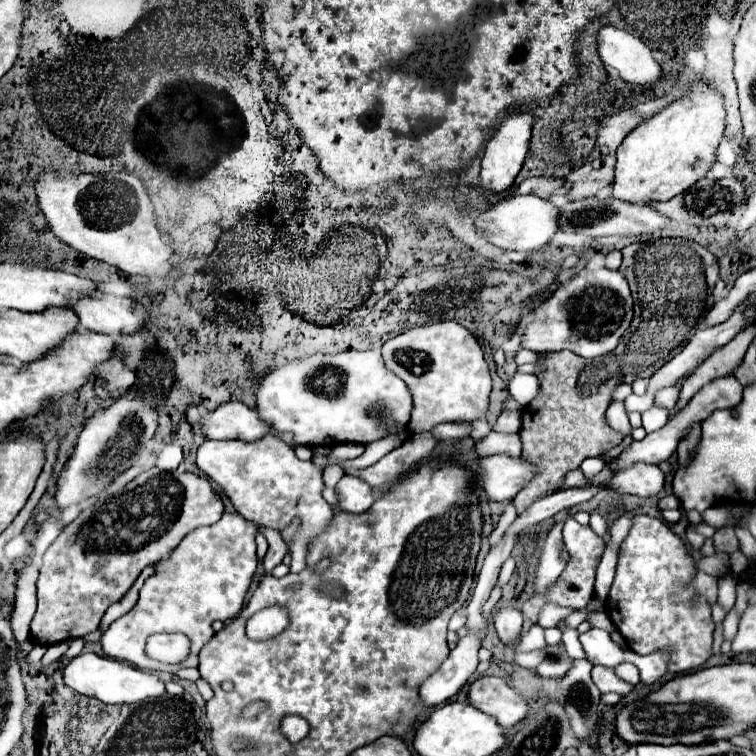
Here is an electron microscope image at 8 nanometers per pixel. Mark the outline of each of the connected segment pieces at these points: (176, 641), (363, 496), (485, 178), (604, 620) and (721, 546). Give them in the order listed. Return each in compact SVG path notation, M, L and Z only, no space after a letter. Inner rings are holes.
M153 634L145 644L145 652L149 658L167 664L183 662L189 656L189 650L191 642L183 634L169 634L169 638L165 634Z
M343 476L335 486L335 494L337 494L337 508L351 514L365 512L375 500L367 482L353 476Z
M515 112L503 118L503 122L497 126L495 134L485 146L485 154L481 160L481 176L479 176L479 186L491 192L503 192L507 190L513 180L517 178L523 160L529 150L529 140L531 140L531 128L535 124L535 114L533 112Z
M605 611L589 614L589 618L587 618L587 621L590 623L592 628L595 627L607 629L608 633L616 630L609 614L607 614L607 612Z
M729 526L719 528L719 530L715 532L715 536L713 536L713 542L715 542L715 550L719 550L719 552L731 554L731 552L737 550L735 532L733 532L733 528L729 528Z

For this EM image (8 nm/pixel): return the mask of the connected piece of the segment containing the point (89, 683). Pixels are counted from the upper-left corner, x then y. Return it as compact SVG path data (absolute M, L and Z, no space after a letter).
M93 652L79 654L77 658L73 658L63 670L63 682L71 690L91 696L91 698L97 698L103 704L131 704L131 702L139 702L145 698L157 698L165 692L163 682L155 674L143 672L127 662L97 656Z

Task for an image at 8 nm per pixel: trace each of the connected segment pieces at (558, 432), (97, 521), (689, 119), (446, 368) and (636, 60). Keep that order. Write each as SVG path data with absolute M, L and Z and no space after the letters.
M661 238L657 242L629 244L621 250L623 262L619 272L629 282L635 302L633 322L619 346L601 358L585 360L569 350L539 356L535 362L541 372L537 396L521 412L521 460L535 466L531 482L515 496L517 512L533 504L533 498L553 492L569 470L589 456L599 456L603 450L617 446L623 436L605 424L605 408L609 406L611 390L619 382L653 376L665 362L679 354L687 344L687 334L705 312L707 284L703 264L689 240Z
M153 468L143 472L125 486L123 494L101 498L93 506L85 508L71 524L63 528L63 532L47 548L37 580L39 606L31 620L33 642L51 646L63 640L81 638L87 632L95 630L107 608L127 594L145 566L157 564L159 560L167 558L191 530L215 524L223 516L223 500L213 490L207 478L195 476L191 472L183 472L177 478L175 474L161 472L159 468L155 468L155 472L159 474L153 474Z
M701 80L689 84L689 92L667 104L637 128L633 128L617 148L613 196L625 202L649 204L671 200L701 180L717 158L717 148L725 128L723 94Z
M455 320L409 328L389 338L381 348L381 356L387 368L397 372L413 394L414 409L409 422L413 434L433 430L441 422L473 422L487 412L491 374L483 350L475 336Z
M603 26L597 34L597 52L599 52L603 64L607 68L613 68L625 82L647 86L661 76L661 66L653 60L651 50L637 36L629 34L627 30L621 30L615 26Z

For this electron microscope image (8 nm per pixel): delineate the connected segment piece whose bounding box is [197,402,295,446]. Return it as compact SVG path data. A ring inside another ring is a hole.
M225 402L217 406L215 410L207 412L201 422L197 424L201 434L205 438L213 440L227 440L227 438L239 438L239 440L255 440L267 432L281 436L285 442L293 444L293 438L289 434L279 434L271 430L267 424L263 424L255 410L241 402Z

